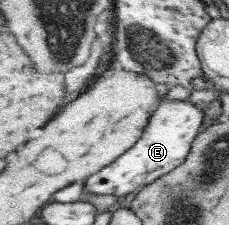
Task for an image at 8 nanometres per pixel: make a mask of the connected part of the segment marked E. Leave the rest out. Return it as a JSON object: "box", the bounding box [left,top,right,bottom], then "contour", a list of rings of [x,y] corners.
{"box":[84,97,205,198],"contour":[[[190,97],[183,101],[165,99],[159,102],[153,112],[150,124],[145,128],[142,138],[115,163],[104,167],[86,180],[84,191],[87,194],[116,195],[120,198],[134,197],[145,186],[179,168],[188,159],[195,137],[199,136],[197,129],[203,127],[203,119],[205,119],[201,106],[193,104]]]}

